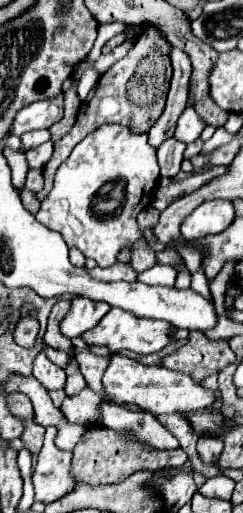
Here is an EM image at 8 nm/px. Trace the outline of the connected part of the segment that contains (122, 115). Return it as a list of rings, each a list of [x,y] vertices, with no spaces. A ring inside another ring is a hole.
[[[147,26],[139,34],[139,38],[135,40],[135,46],[131,48],[131,52],[98,78],[87,98],[81,104],[79,114],[77,114],[77,122],[73,124],[69,134],[65,134],[59,142],[53,144],[53,156],[43,168],[45,186],[37,194],[39,200],[45,200],[47,194],[51,192],[53,176],[55,176],[57,168],[61,166],[61,162],[71,154],[75,144],[81,142],[87,134],[91,134],[99,126],[121,124],[121,126],[127,126],[133,134],[147,134],[149,132],[149,128],[157,122],[157,118],[165,110],[165,100],[167,100],[169,80],[171,80],[169,50],[171,50],[171,46],[163,38],[163,34],[155,26]],[[167,72],[169,72],[169,78],[167,78]]]

